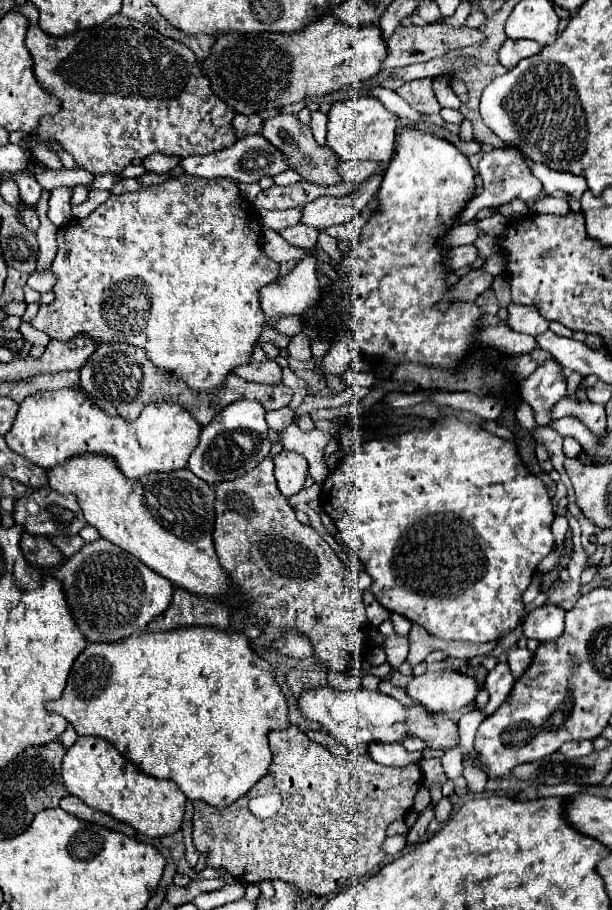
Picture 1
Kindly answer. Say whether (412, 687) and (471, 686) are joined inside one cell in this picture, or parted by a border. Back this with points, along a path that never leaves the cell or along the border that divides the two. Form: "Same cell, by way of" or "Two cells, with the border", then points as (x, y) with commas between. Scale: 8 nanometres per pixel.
Same cell, by way of (441, 690)

